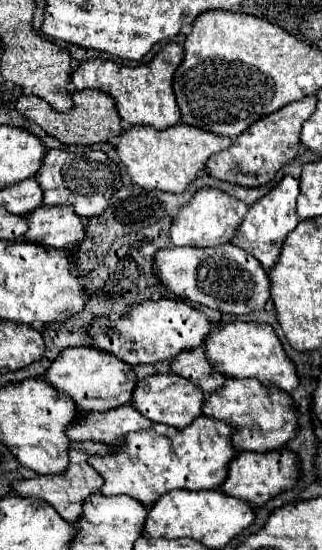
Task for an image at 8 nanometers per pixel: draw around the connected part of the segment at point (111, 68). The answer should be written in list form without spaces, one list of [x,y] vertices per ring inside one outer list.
[[[166,43],[150,63],[138,67],[126,67],[118,65],[112,59],[92,57],[82,61],[72,73],[72,85],[76,89],[100,89],[114,97],[120,117],[130,125],[152,125],[154,129],[166,129],[180,121],[178,105],[172,93],[172,73],[180,65],[180,61],[180,45],[176,43]]]

